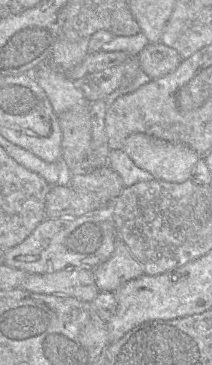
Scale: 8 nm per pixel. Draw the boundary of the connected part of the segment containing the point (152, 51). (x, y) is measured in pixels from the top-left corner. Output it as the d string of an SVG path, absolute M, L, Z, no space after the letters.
M162 42L148 43L136 57L142 71L156 79L174 71L182 61L180 54Z

